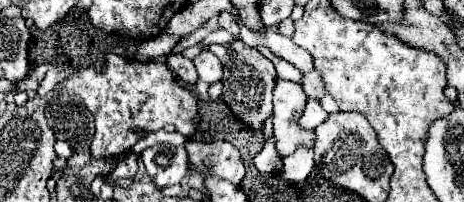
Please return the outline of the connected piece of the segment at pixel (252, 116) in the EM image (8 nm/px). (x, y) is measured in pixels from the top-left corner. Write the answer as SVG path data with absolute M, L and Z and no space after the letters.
M240 39L228 45L210 45L210 51L224 65L224 77L222 77L224 103L228 105L232 115L250 131L254 133L262 131L264 121L272 115L272 89L276 85L274 63L268 57L264 57L258 49L244 45Z

